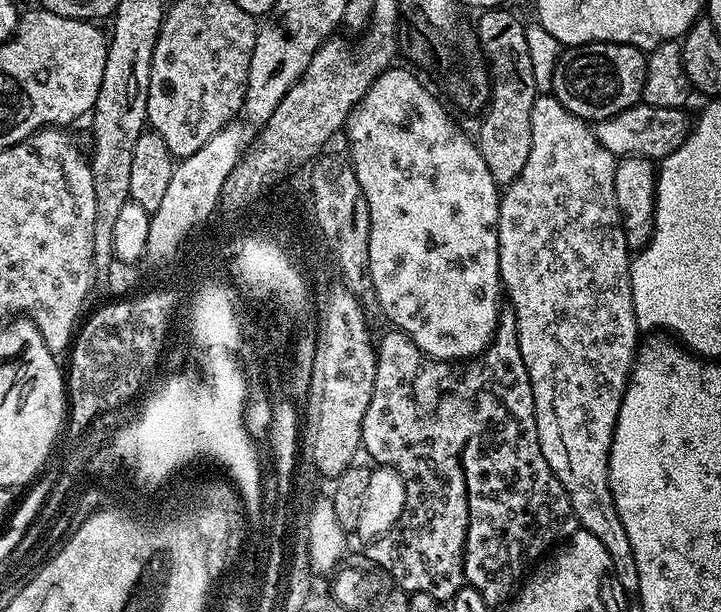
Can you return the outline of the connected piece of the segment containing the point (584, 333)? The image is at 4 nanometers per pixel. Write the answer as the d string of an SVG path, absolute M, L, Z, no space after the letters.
M551 94L537 95L534 110L530 110L530 126L532 127L532 141L530 142L530 158L526 158L526 166L522 166L522 174L512 184L503 189L500 197L500 217L498 226L498 246L500 247L500 283L506 289L506 296L512 299L510 311L516 316L518 330L518 346L522 350L522 362L526 362L526 370L530 374L530 386L534 394L536 407L536 429L538 442L542 446L542 454L550 466L558 482L566 490L570 498L570 506L576 515L577 525L583 531L594 534L602 546L606 546L606 554L610 554L612 567L623 586L625 593L639 593L638 574L634 562L634 550L630 547L630 538L626 538L626 526L622 526L622 518L618 518L618 510L614 506L614 498L610 490L608 477L608 459L610 446L614 438L614 426L618 422L618 410L622 406L624 391L628 385L628 376L632 372L632 365L636 362L638 351L638 329L634 302L632 301L632 283L630 282L630 249L628 239L624 233L624 225L620 219L620 207L616 204L614 194L614 174L618 157L610 154L602 142L598 142L595 131L579 116L562 106Z

